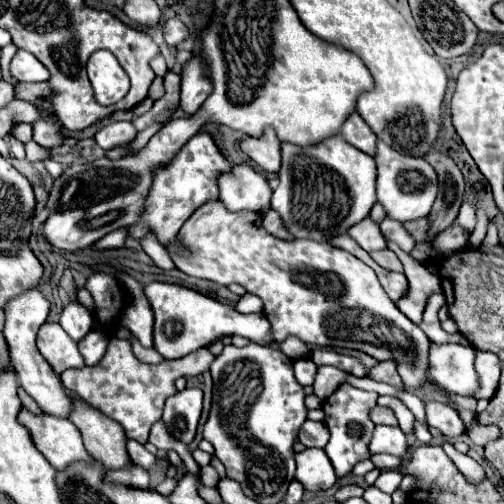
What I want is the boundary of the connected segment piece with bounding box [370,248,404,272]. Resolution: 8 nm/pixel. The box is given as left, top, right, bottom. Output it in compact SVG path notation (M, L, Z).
M388 248L378 250L378 252L372 252L370 256L372 256L380 266L384 266L384 268L388 268L388 270L396 270L396 272L402 272L402 270L404 270L400 258L398 258L392 250L388 250Z

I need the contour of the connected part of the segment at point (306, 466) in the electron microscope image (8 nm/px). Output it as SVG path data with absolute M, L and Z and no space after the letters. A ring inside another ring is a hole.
M306 448L304 452L296 454L296 480L304 484L306 490L318 492L326 490L336 482L336 472L320 448Z

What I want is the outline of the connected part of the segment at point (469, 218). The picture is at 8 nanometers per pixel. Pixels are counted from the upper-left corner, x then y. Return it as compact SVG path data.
M464 202L462 204L462 208L460 208L460 214L458 214L458 220L456 220L468 234L472 234L474 232L474 228L476 228L476 212L474 212L474 208L472 208L472 204L468 204L468 202Z

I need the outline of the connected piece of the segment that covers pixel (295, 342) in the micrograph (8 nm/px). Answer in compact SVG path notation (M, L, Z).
M294 336L286 338L286 340L280 344L280 350L282 350L288 358L292 358L292 360L296 360L296 358L306 358L308 352L310 352L308 346L306 346L302 340L294 338Z

